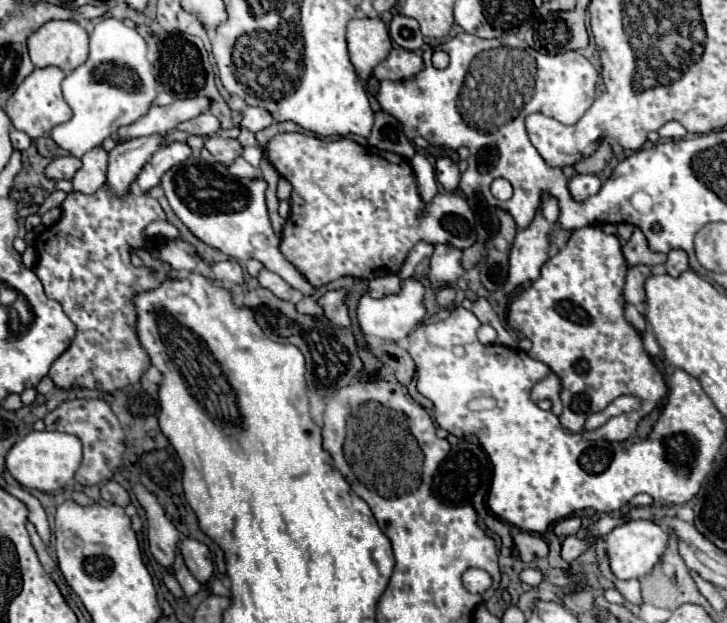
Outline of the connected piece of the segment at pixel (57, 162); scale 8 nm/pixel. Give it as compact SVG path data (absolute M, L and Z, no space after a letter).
M62 156L62 158L54 158L48 166L46 166L46 178L52 180L72 180L72 176L76 174L76 170L82 166L82 162L74 156Z

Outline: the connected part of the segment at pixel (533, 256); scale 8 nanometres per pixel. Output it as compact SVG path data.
M544 196L542 208L536 214L534 222L526 230L520 230L514 238L508 256L508 278L504 284L506 294L512 294L522 282L536 280L540 276L540 268L548 260L548 232L554 228L556 218L556 200Z

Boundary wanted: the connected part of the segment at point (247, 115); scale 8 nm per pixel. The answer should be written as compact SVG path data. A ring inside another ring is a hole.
M246 108L246 112L242 114L240 126L250 130L250 132L260 132L266 126L270 126L272 122L274 122L274 118L264 108Z

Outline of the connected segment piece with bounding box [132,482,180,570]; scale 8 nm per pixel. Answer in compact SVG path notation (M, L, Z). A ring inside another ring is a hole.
M140 482L132 484L132 490L140 502L140 506L146 512L148 518L148 542L150 542L150 550L154 554L154 558L166 566L170 570L170 564L174 560L176 554L176 544L180 540L178 530L174 528L174 524L168 520L168 516L164 514L160 502L156 500L156 496L146 490Z

